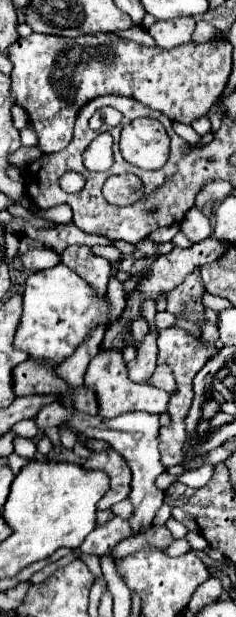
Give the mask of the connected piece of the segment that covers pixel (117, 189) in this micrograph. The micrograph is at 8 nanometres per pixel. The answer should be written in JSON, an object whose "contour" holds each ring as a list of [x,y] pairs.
{"contour":[[[115,175],[103,185],[103,195],[113,205],[133,205],[143,197],[143,181],[137,175]]]}

